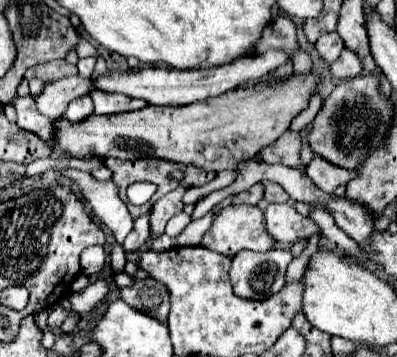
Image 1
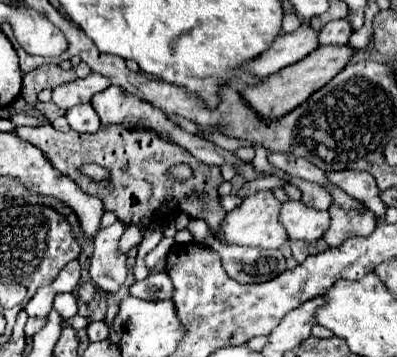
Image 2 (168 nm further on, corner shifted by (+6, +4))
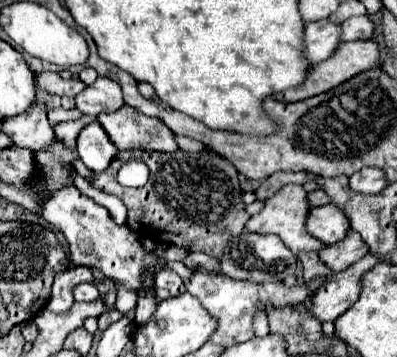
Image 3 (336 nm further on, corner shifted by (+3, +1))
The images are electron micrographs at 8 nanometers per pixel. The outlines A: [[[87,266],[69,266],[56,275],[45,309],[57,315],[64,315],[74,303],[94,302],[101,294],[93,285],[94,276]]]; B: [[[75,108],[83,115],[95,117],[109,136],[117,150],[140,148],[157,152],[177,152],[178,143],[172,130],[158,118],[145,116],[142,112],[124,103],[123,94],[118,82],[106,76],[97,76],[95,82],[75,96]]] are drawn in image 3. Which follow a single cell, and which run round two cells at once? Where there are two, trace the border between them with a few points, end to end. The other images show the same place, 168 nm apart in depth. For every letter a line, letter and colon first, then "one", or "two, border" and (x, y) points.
A: two, border (92, 284), (90, 282), (82, 282), (72, 291), (75, 302)
B: two, border (124, 103), (113, 111), (101, 111), (95, 117)

